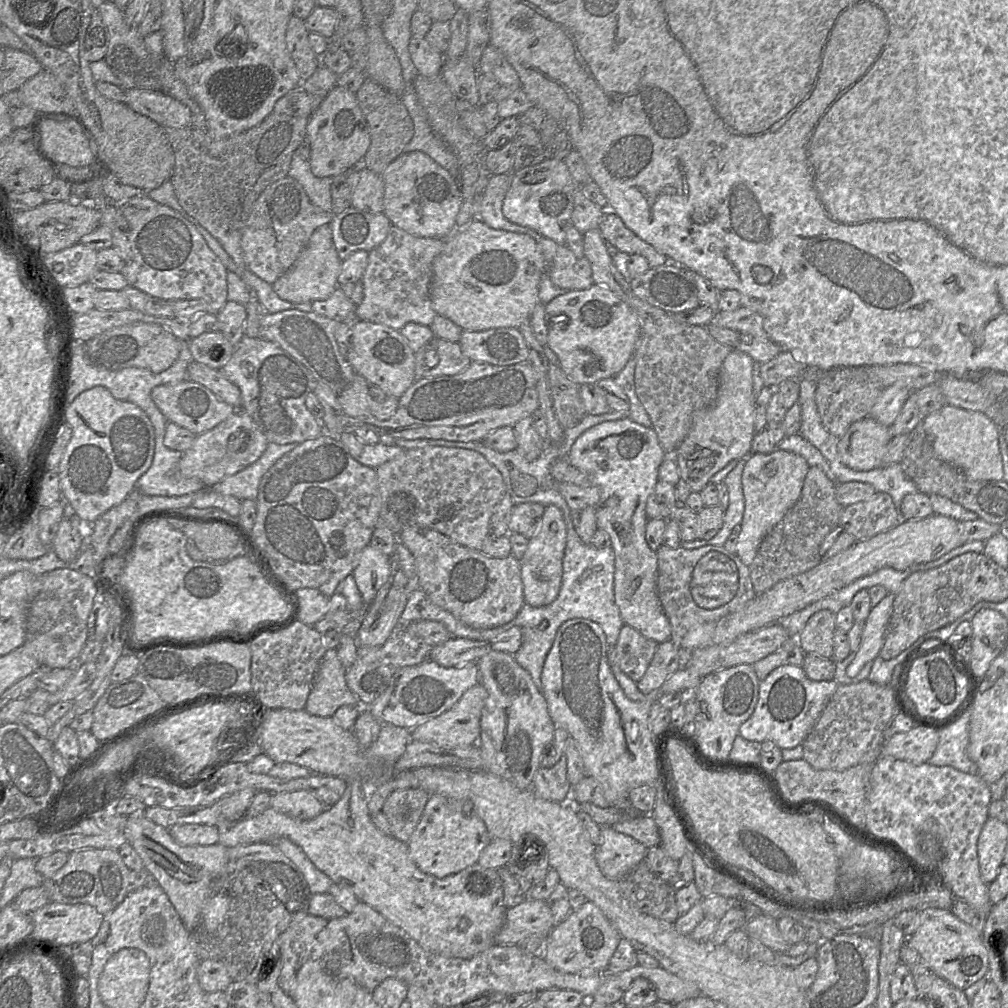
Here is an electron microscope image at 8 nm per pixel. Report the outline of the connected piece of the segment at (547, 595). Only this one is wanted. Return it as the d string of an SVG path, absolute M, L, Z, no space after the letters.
M554 505L546 506L540 527L529 539L527 549L519 560L525 603L533 607L542 607L551 604L557 598L562 581L566 536L567 526L561 510Z

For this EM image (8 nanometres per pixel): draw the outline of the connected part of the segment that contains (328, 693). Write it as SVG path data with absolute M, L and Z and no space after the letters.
M326 650L305 704L304 709L309 714L333 717L341 706L360 706L356 695L346 684L345 670L338 658L337 650Z

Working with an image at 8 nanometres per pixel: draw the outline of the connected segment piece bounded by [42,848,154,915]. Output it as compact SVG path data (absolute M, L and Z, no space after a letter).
M86 848L71 852L68 862L52 877L44 879L42 886L51 902L89 904L105 915L121 904L130 893L152 883L154 879L147 870L129 869L119 850Z

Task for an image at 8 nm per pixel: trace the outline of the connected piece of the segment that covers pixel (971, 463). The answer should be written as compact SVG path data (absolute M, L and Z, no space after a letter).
M946 404L922 419L933 450L941 460L961 470L972 481L1003 480L1003 464L999 450L1002 430L984 413Z

